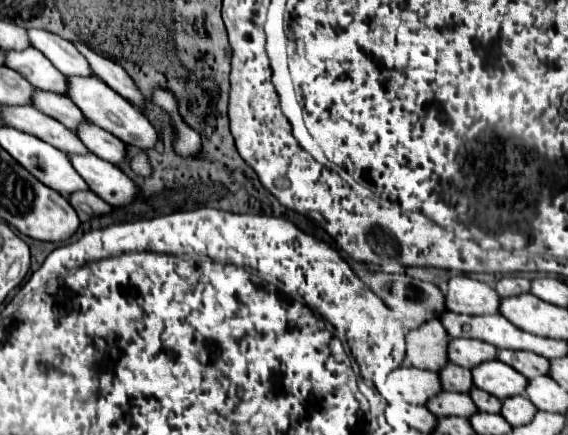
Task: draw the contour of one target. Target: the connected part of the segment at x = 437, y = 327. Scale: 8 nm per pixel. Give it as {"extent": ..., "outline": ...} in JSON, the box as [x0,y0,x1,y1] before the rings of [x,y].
{"extent":[405,318,449,372],"outline":[[[431,318],[421,328],[409,330],[405,334],[407,354],[405,362],[415,368],[425,368],[439,372],[447,364],[447,344],[449,334],[445,332],[439,318]]]}

